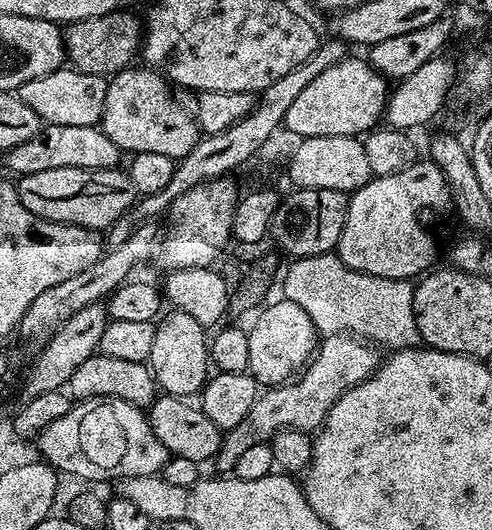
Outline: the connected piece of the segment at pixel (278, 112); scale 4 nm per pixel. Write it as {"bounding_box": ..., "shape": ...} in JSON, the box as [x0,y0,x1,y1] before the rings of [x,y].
{"bounding_box":[134,39,349,218],"shape":[[[325,39],[316,52],[310,54],[310,58],[306,58],[306,62],[302,62],[302,66],[294,66],[294,70],[290,70],[290,74],[278,78],[278,82],[274,82],[259,93],[255,110],[246,118],[242,118],[234,126],[230,126],[230,130],[222,130],[222,134],[201,135],[194,150],[190,150],[190,154],[181,158],[177,163],[174,178],[170,178],[170,186],[158,194],[143,197],[135,205],[134,212],[144,216],[140,218],[156,218],[159,212],[160,215],[167,213],[168,207],[182,194],[186,194],[186,190],[199,184],[205,184],[208,180],[217,180],[219,176],[228,176],[239,164],[246,163],[251,156],[255,157],[266,138],[273,134],[276,128],[283,125],[286,110],[290,110],[294,98],[298,98],[298,94],[302,94],[302,90],[306,90],[306,86],[310,86],[310,82],[314,82],[314,78],[318,78],[318,74],[322,74],[322,70],[330,70],[330,66],[345,60],[349,52],[349,45],[345,44],[343,40]]]}

